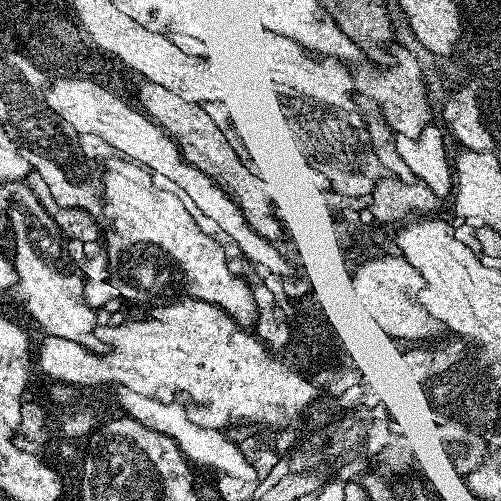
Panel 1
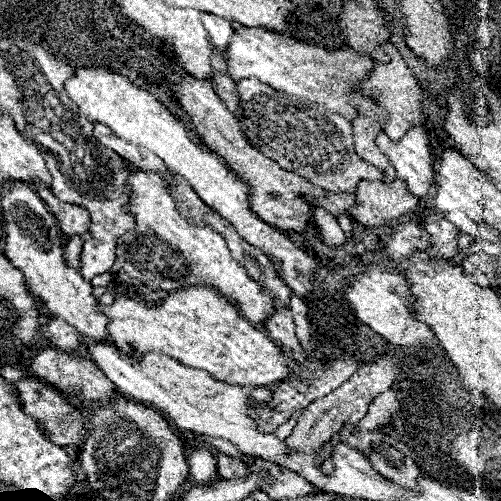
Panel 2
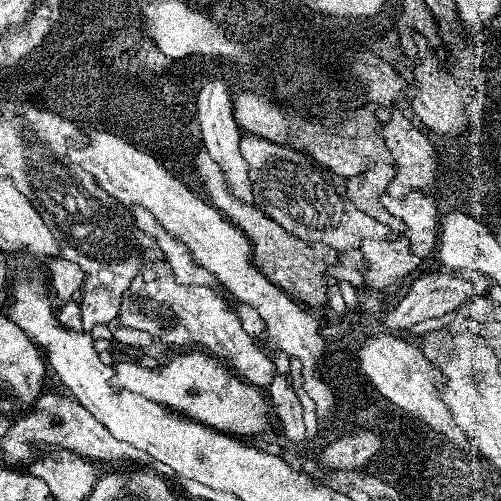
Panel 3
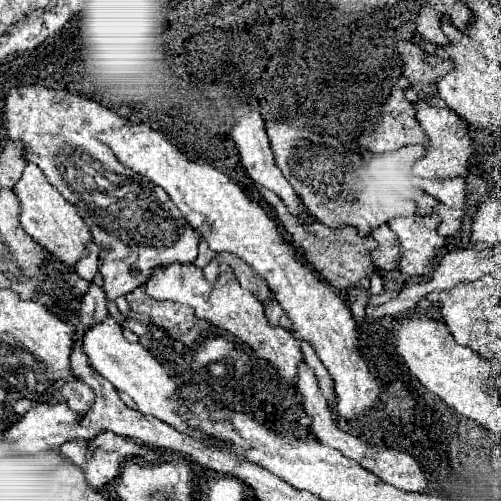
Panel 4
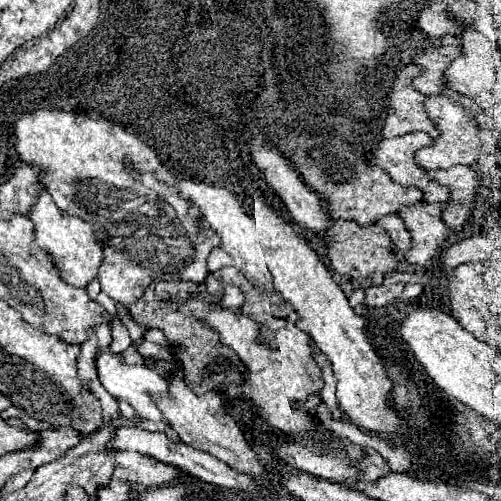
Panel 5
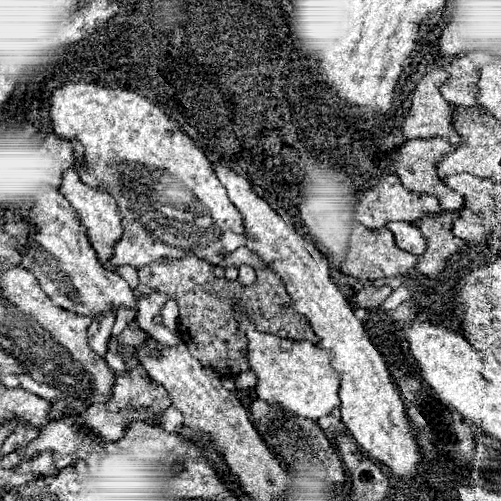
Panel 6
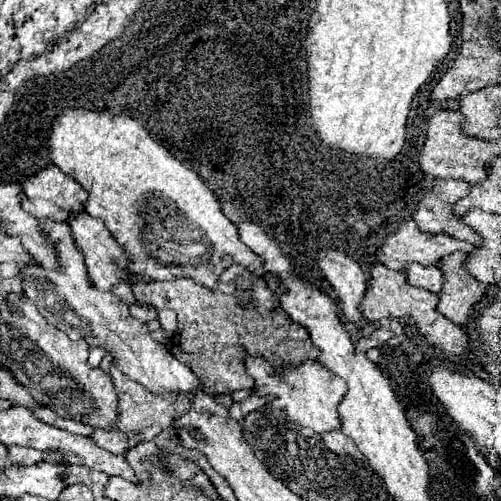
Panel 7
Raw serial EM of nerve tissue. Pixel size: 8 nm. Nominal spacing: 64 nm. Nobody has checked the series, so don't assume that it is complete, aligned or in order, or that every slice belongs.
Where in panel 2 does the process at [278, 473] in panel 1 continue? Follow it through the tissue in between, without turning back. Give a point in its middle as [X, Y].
[285, 430]

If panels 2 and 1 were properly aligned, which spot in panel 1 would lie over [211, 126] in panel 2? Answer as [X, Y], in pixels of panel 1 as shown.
[205, 146]

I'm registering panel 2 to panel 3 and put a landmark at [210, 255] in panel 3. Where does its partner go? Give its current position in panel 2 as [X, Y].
[214, 201]

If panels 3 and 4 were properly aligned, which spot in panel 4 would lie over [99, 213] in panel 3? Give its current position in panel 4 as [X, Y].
[119, 189]

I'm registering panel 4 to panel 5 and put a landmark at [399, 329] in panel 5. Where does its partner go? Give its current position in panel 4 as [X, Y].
[402, 345]

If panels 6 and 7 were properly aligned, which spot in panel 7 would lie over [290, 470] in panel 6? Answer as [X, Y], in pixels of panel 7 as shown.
[288, 483]

